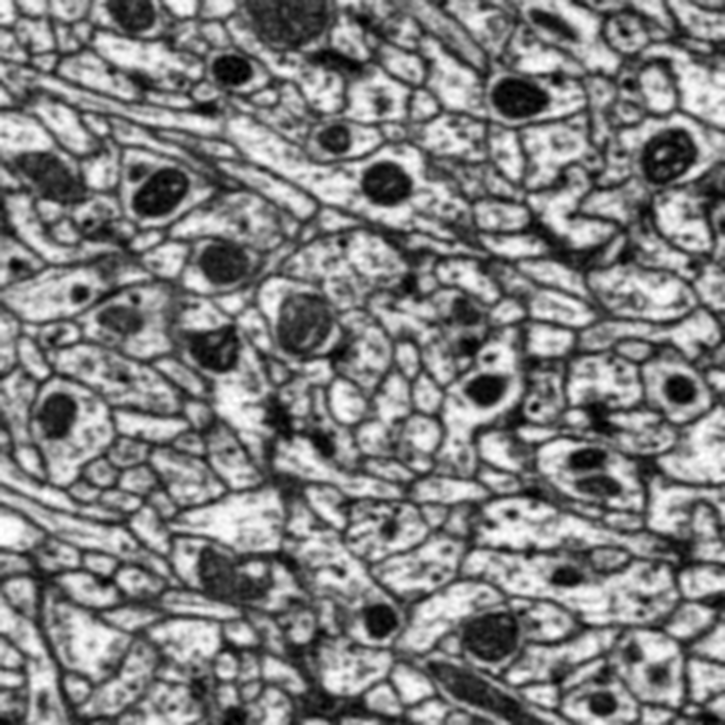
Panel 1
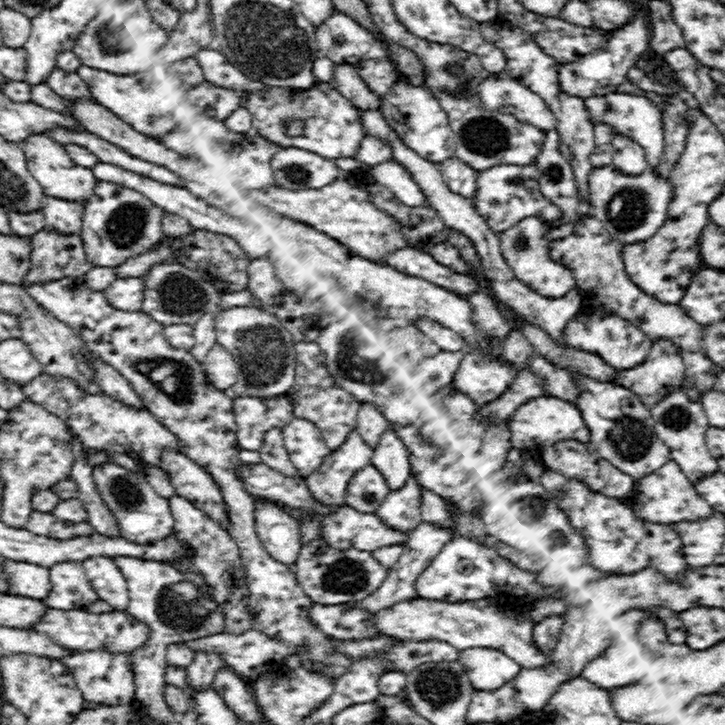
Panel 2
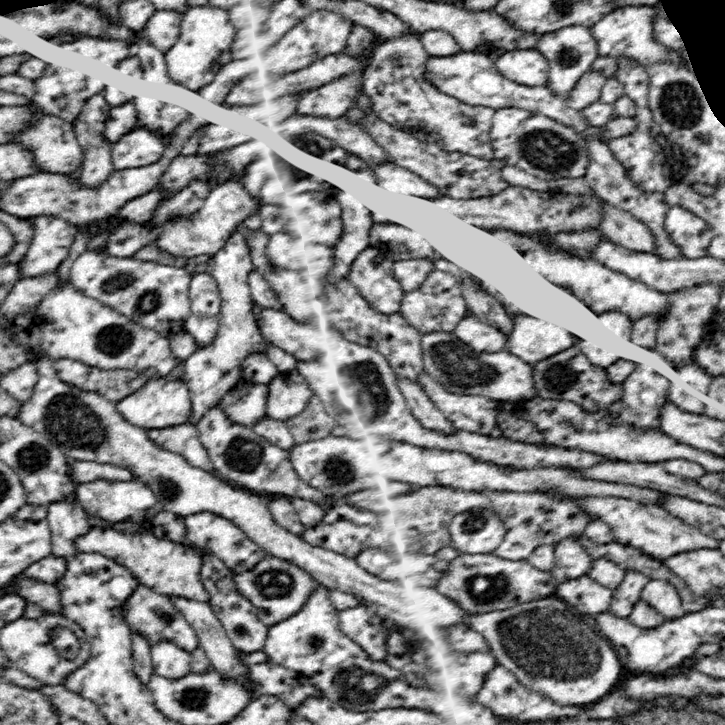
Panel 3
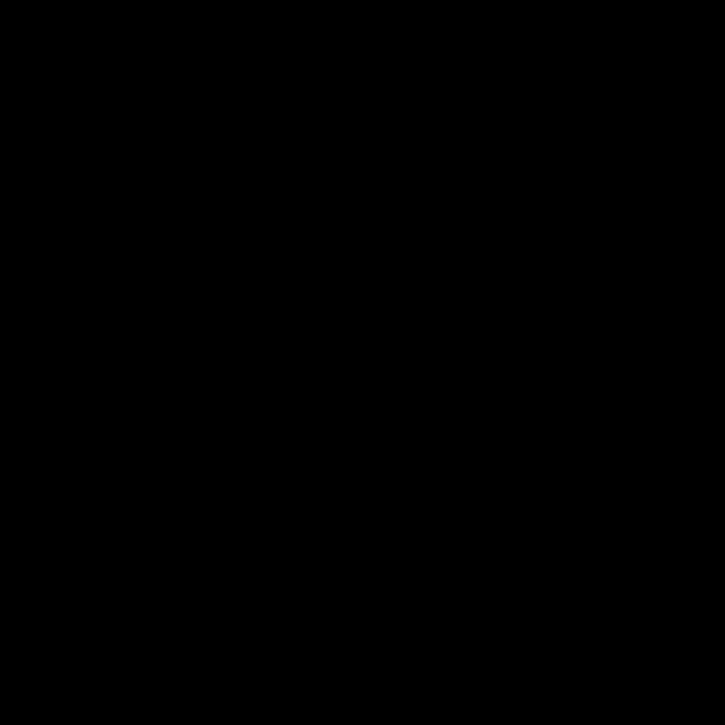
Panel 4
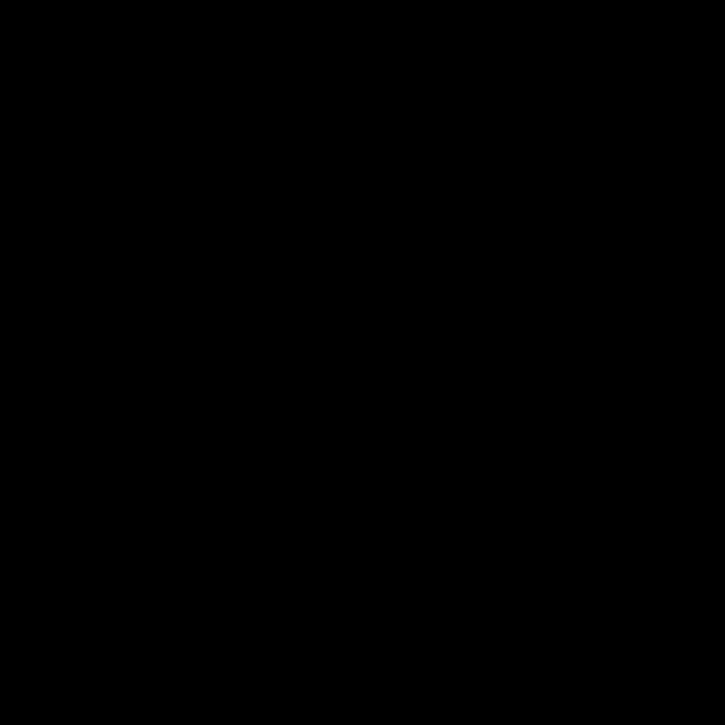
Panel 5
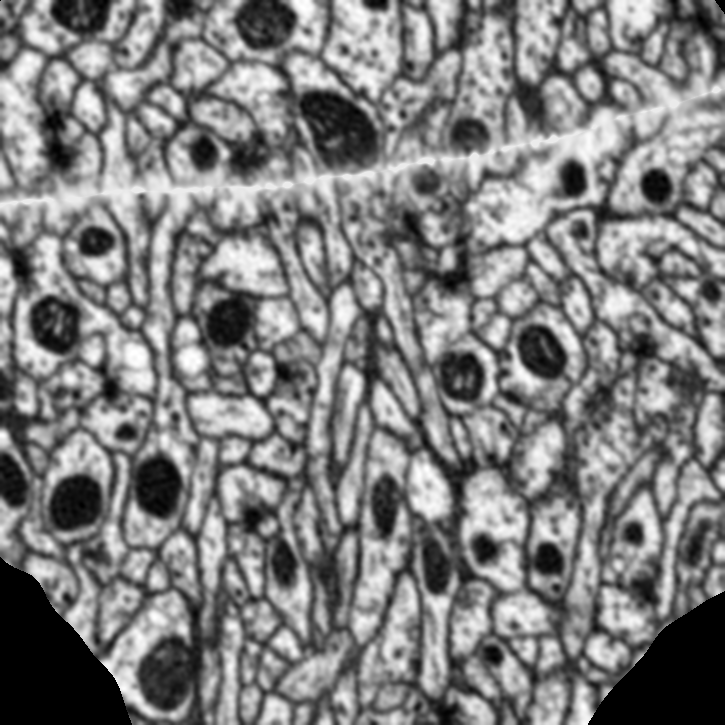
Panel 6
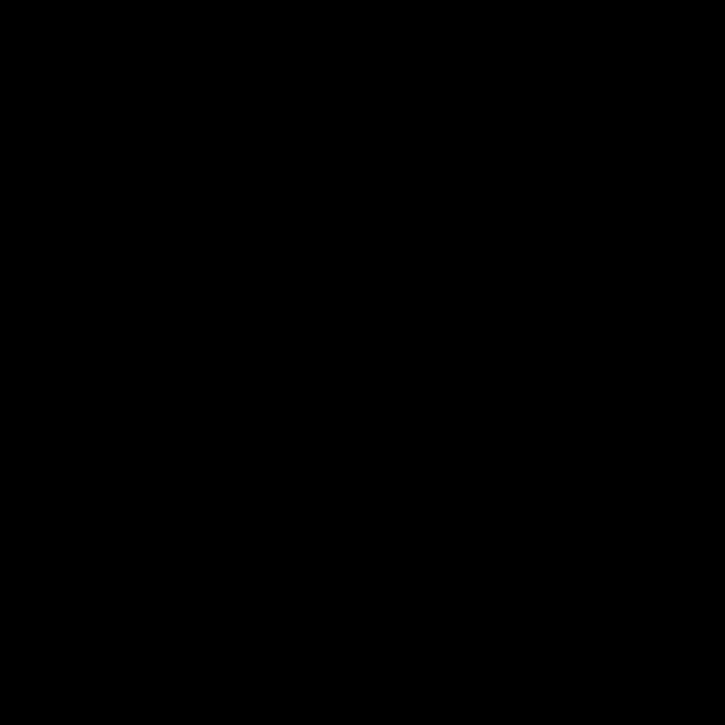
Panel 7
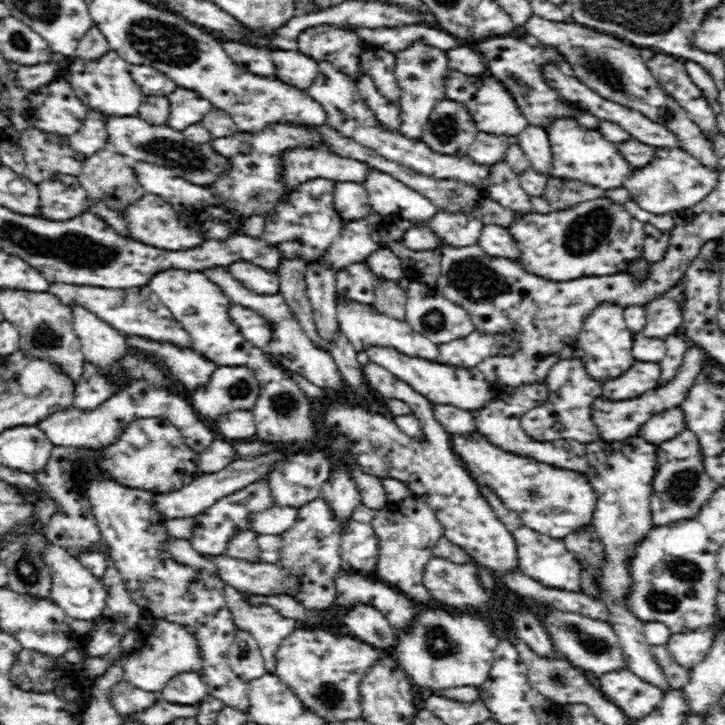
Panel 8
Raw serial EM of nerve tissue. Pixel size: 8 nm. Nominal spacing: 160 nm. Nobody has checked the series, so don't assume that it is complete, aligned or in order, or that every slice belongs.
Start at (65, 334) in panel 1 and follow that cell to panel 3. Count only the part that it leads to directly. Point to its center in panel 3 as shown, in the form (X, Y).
(692, 237)

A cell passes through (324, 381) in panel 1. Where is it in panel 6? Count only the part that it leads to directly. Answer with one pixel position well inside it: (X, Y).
(493, 435)

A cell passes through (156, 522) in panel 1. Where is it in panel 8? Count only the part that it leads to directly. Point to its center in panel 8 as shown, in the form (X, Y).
(40, 625)

